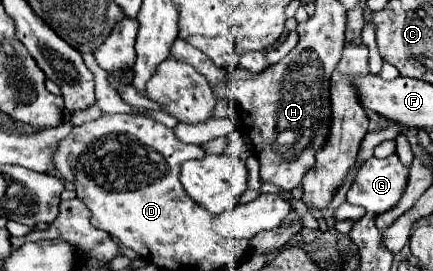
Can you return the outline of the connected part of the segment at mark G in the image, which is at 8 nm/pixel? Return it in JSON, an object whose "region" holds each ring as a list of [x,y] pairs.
{"region":[[[394,153],[386,159],[368,159],[346,193],[346,201],[364,207],[368,213],[386,213],[394,209],[406,191],[410,169]]]}

